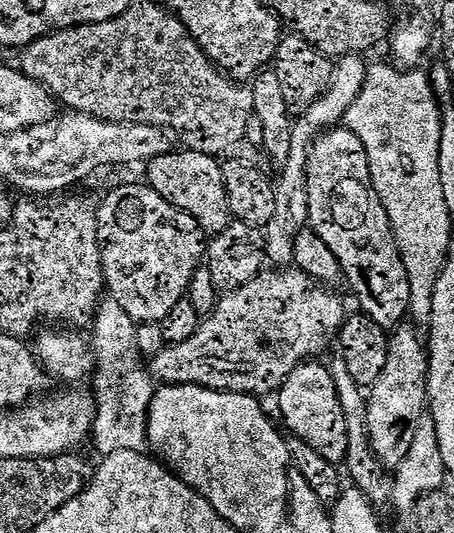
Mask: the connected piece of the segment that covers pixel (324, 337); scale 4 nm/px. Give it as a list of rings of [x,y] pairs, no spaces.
[[[295,266],[287,270],[264,270],[238,288],[221,295],[216,309],[203,317],[192,338],[169,344],[151,357],[152,379],[164,386],[193,384],[199,388],[213,388],[216,392],[242,392],[245,396],[264,398],[267,392],[275,393],[299,364],[311,361],[319,352],[333,347],[344,326],[344,304],[331,287],[313,280]]]

